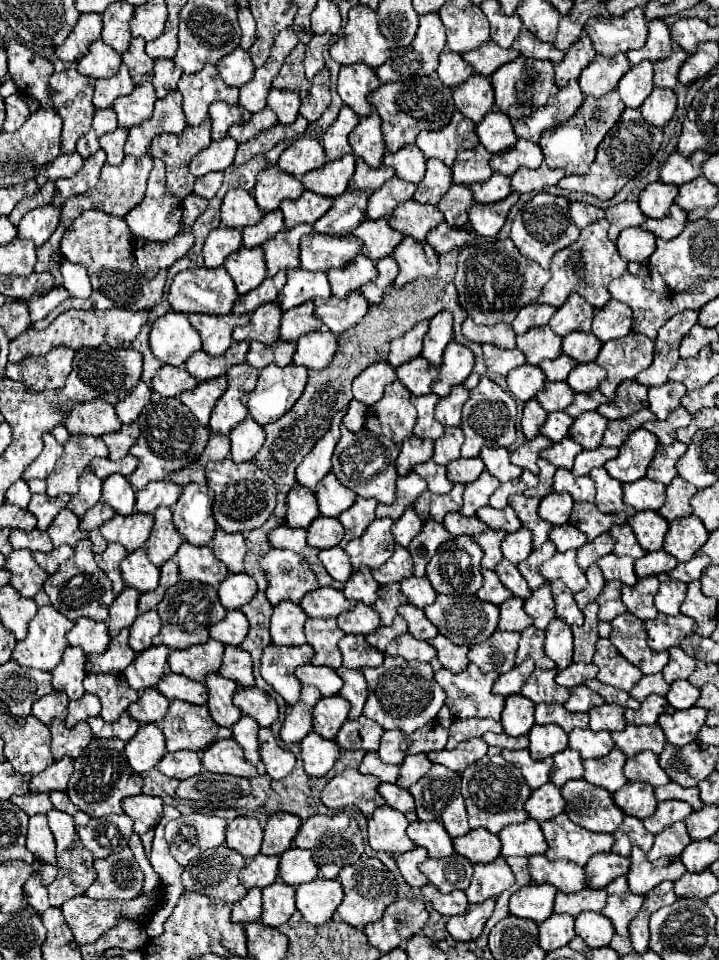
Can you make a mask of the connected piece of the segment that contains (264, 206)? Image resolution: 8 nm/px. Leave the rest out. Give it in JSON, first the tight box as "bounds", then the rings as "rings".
{"bounds":[258,166,302,212],"rings":[[[270,166],[258,174],[258,206],[264,212],[278,210],[282,200],[298,200],[302,192],[302,182],[278,166]]]}

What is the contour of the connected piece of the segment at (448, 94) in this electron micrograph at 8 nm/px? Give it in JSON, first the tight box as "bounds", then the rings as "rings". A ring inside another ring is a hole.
{"bounds":[370,76,454,152],"rings":[[[422,76],[416,80],[382,84],[376,92],[372,92],[370,102],[382,118],[382,132],[388,152],[398,152],[402,146],[412,144],[418,132],[422,130],[444,128],[454,112],[452,90],[446,88],[436,76]]]}

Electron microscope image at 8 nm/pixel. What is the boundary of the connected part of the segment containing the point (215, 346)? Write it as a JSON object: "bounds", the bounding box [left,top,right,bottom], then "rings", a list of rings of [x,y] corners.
{"bounds":[188,314,250,356],"rings":[[[226,314],[226,316],[188,316],[192,326],[202,338],[202,350],[210,356],[222,356],[232,342],[232,330],[236,326],[246,326],[250,314]]]}

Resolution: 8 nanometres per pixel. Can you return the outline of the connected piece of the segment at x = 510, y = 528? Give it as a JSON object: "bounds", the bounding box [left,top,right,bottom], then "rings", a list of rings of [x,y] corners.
{"bounds":[476,506,522,532],"rings":[[[484,506],[476,512],[476,516],[492,530],[504,530],[504,532],[518,532],[522,528],[518,516],[514,514],[514,510],[510,506],[506,506],[504,510],[496,510],[492,506]]]}

